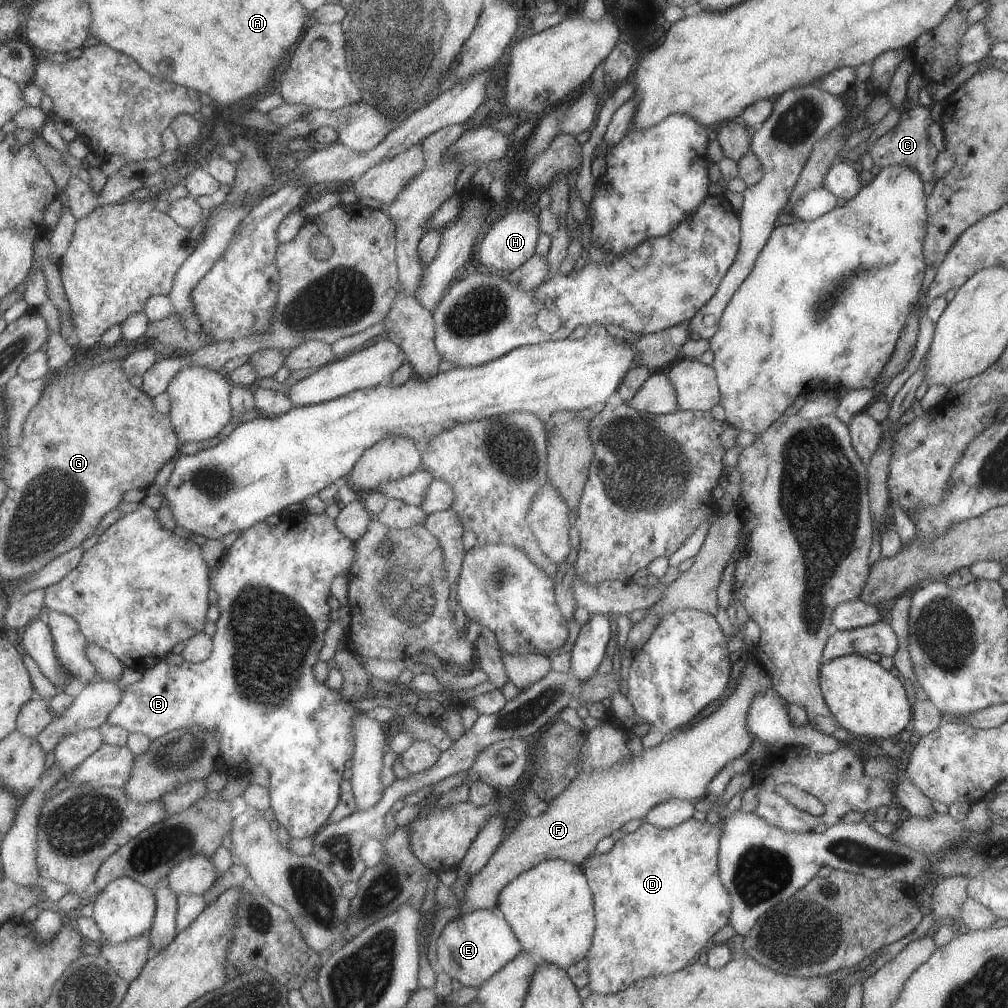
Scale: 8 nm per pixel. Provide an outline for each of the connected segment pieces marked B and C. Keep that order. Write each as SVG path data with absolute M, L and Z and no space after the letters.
M309 513L298 524L293 524L291 520L280 521L275 526L267 524L265 521L254 524L251 528L243 531L243 534L230 546L225 548L224 554L220 558L217 566L211 567L210 580L214 590L219 596L217 604L221 608L221 618L215 623L216 633L214 636L213 654L209 660L200 663L191 663L183 661L180 665L171 665L161 659L159 664L153 668L144 671L143 680L137 684L125 685L123 692L123 700L121 704L115 708L108 720L115 726L123 726L130 733L143 733L150 736L152 740L163 737L170 732L181 730L182 728L191 728L191 726L201 726L205 730L217 732L217 738L221 742L221 762L220 770L226 775L250 776L249 768L259 765L265 767L270 773L270 791L272 796L272 810L277 821L282 824L289 832L292 838L314 838L314 836L329 823L331 812L337 808L339 800L341 800L341 782L343 782L343 774L347 770L347 762L354 757L355 754L355 732L353 732L353 724L355 718L363 711L357 710L357 702L347 701L341 698L339 690L329 688L326 682L321 682L319 678L315 678L315 666L319 660L319 652L325 646L325 633L329 624L331 624L331 608L329 608L329 597L332 595L331 585L333 580L341 574L350 574L351 566L357 560L357 548L355 541L347 538L339 526L336 519L330 518L326 514Z
M920 104L915 108L901 111L898 125L877 138L868 147L872 162L880 169L886 166L907 166L913 172L917 172L917 176L921 178L922 183L927 182L934 185L937 180L935 158L937 158L939 152L937 152L927 134L927 126L931 122L930 108L924 108Z

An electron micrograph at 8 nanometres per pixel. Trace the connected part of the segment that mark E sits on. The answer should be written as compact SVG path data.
M499 907L495 910L479 909L465 912L445 925L437 942L437 967L451 979L478 988L511 960L515 960L522 951L524 946Z

